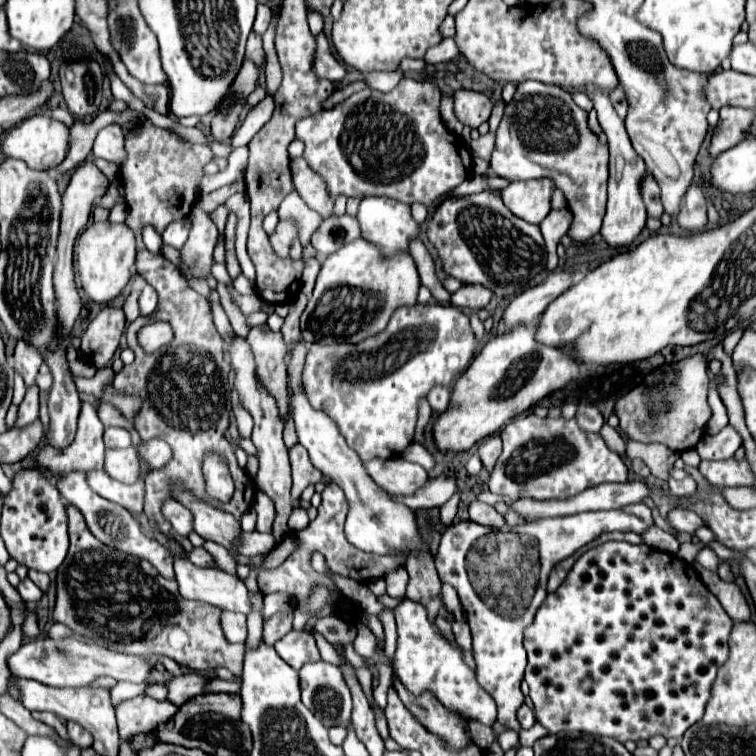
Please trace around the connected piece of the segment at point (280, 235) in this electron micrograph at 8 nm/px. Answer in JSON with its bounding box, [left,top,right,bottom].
[270,222,298,258]

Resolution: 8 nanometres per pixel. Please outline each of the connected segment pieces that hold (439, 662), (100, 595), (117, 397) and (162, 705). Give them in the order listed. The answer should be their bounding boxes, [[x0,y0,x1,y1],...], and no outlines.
[[354,598,496,726],[56,506,244,676],[102,386,140,420],[116,696,178,740]]

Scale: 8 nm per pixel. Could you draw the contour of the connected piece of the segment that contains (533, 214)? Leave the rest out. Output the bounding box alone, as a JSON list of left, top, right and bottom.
[500,178,554,224]

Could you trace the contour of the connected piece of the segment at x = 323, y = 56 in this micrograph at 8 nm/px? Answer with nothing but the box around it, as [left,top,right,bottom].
[314,32,346,82]

